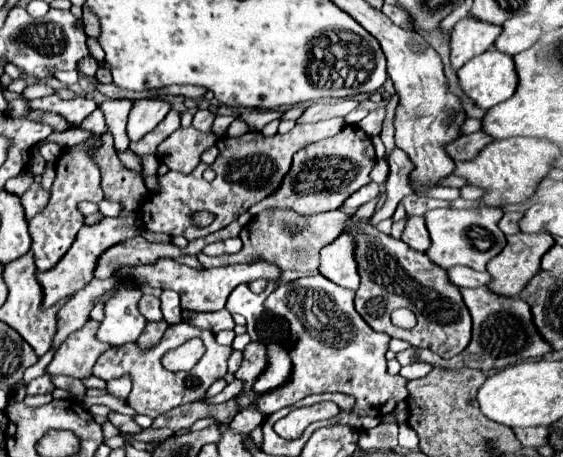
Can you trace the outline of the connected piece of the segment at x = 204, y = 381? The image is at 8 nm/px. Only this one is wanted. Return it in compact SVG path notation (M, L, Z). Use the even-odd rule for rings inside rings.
M185 322L179 324L171 324L163 336L163 340L159 342L159 346L143 352L137 348L137 344L125 344L119 348L109 348L107 352L101 354L101 358L95 362L93 366L93 374L97 378L103 380L111 380L111 378L119 378L123 374L129 374L133 378L133 390L129 394L129 406L137 412L137 414L145 414L151 418L157 418L163 412L169 412L175 406L187 404L187 402L205 402L205 394L211 388L211 384L219 378L225 376L227 372L227 356L231 352L231 346L221 346L215 340L215 334L209 330L199 330L193 328ZM189 338L201 338L205 342L205 354L203 358L189 370L189 372L169 372L163 368L161 358L181 346L183 342L187 342Z

